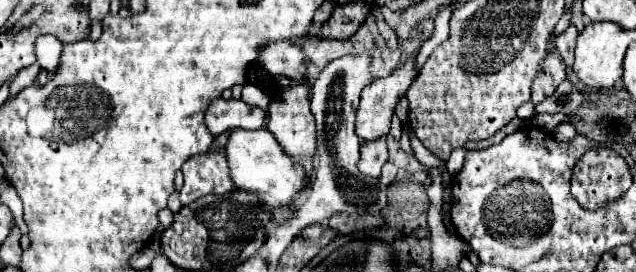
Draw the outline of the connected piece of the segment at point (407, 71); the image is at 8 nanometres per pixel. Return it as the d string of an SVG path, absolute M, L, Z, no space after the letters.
M414 51L406 63L402 63L398 69L394 69L388 77L384 79L376 79L372 81L370 85L366 85L362 89L362 95L360 95L360 105L358 105L358 111L356 111L356 135L362 143L366 141L374 141L378 137L384 137L388 135L388 129L390 129L390 119L392 119L392 113L398 105L398 101L406 95L406 91L410 89L412 81L418 77L418 67L416 67L416 55L418 51Z

